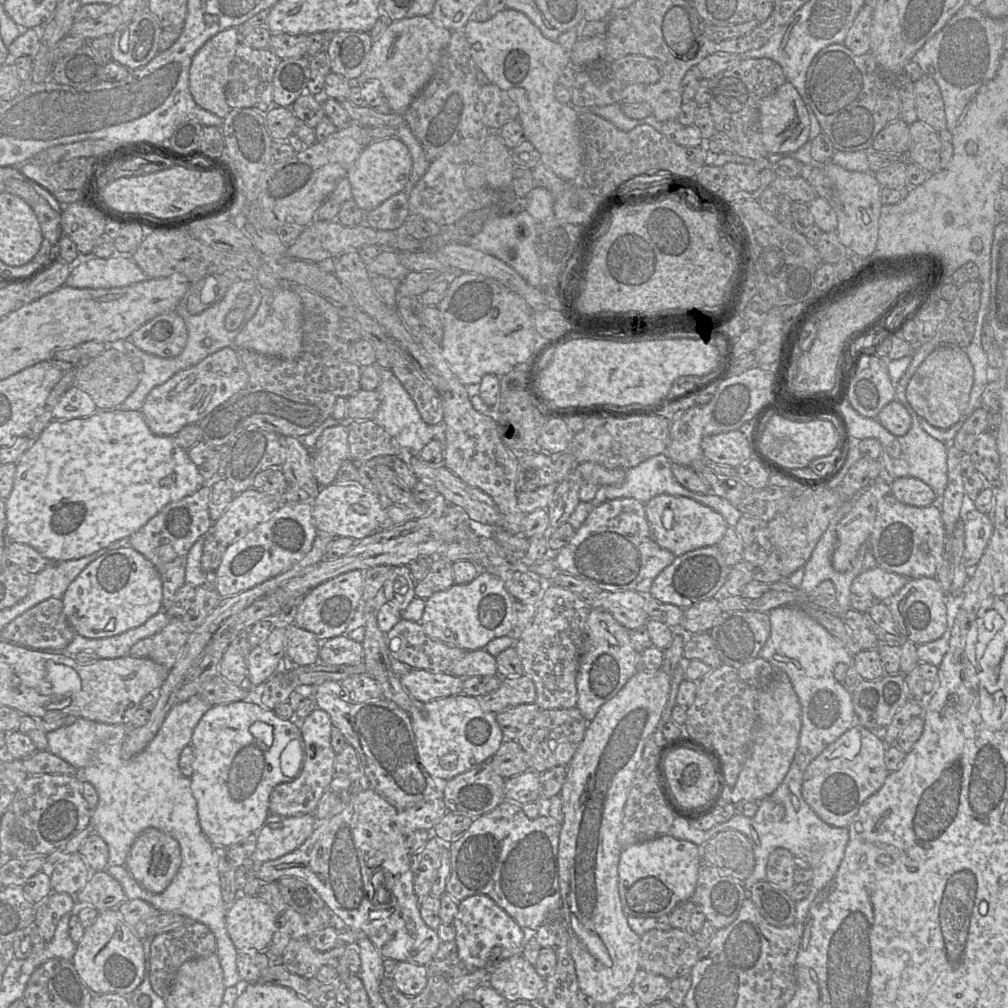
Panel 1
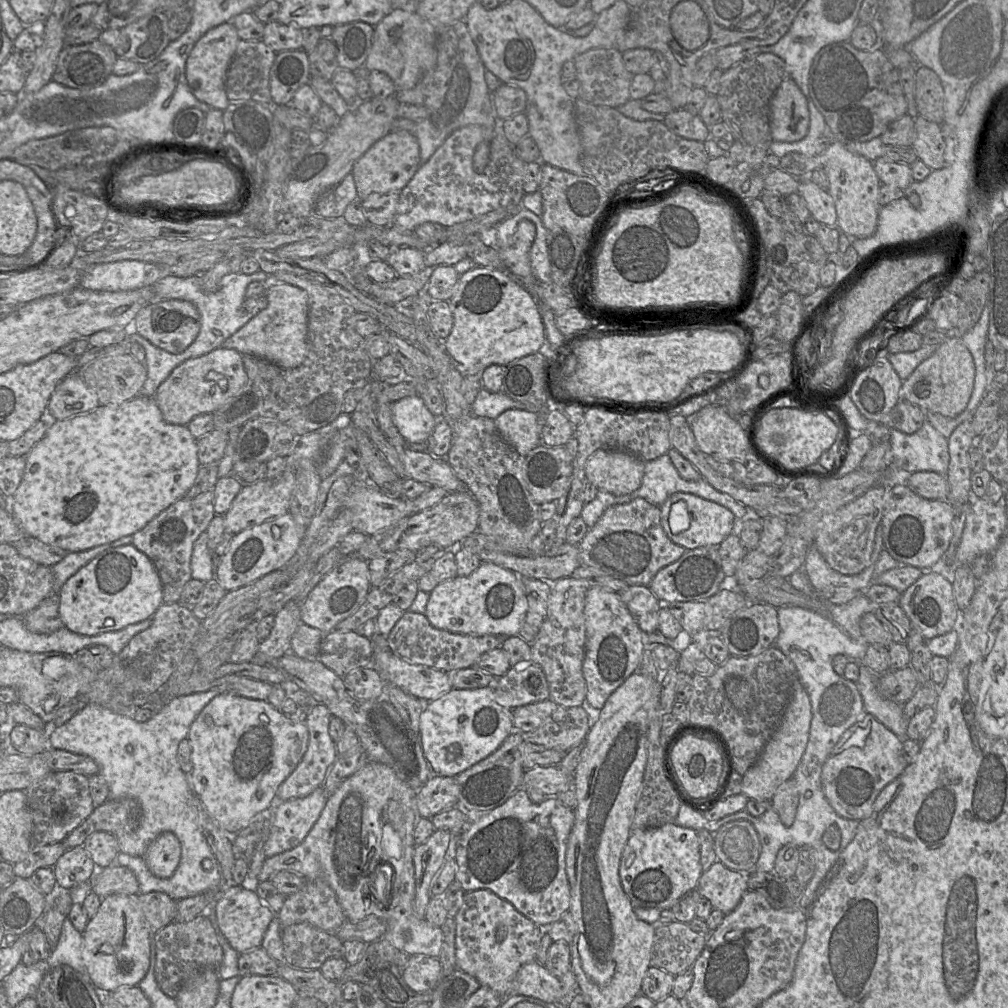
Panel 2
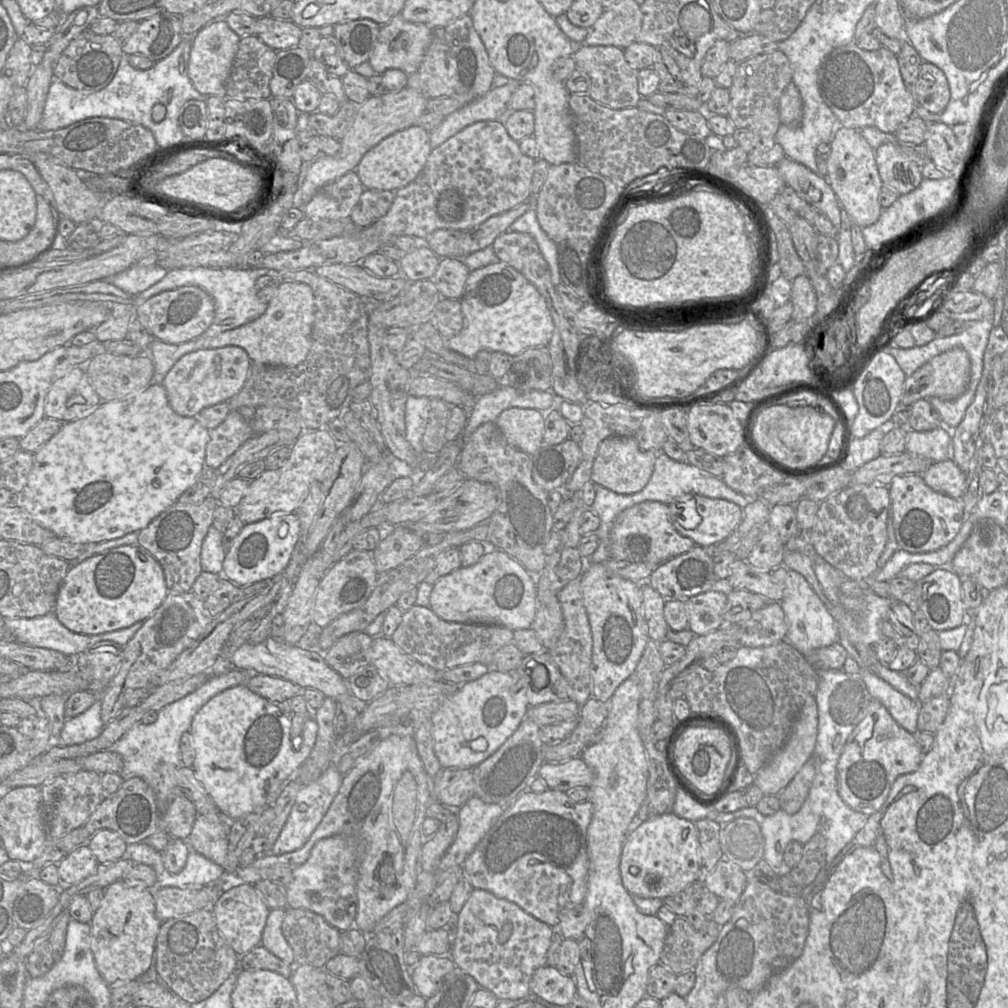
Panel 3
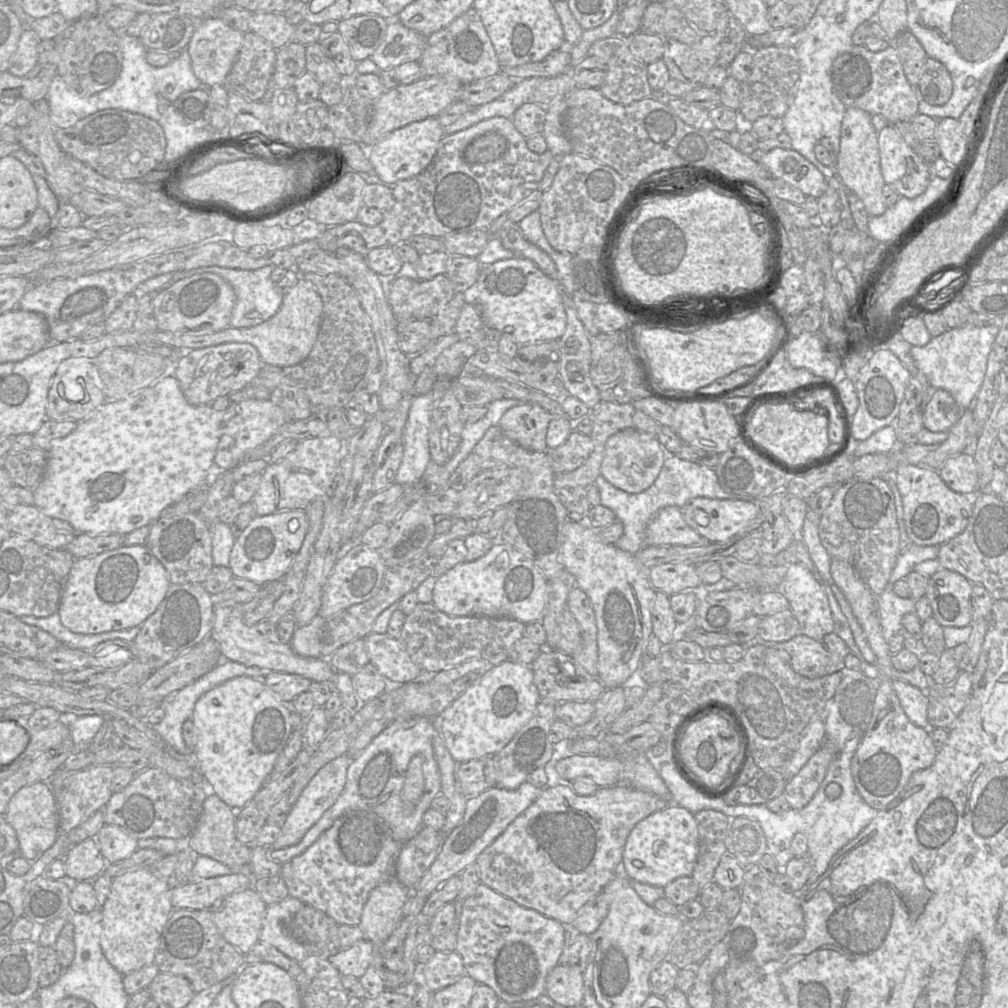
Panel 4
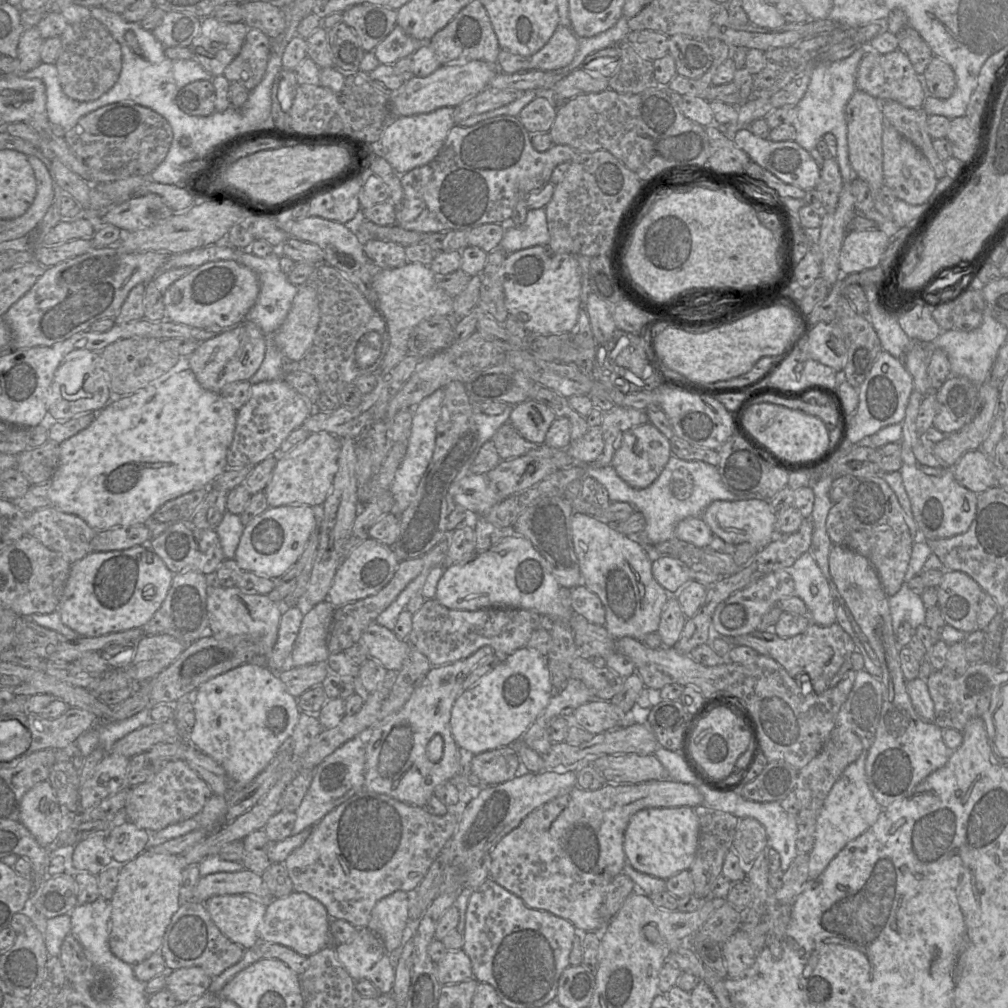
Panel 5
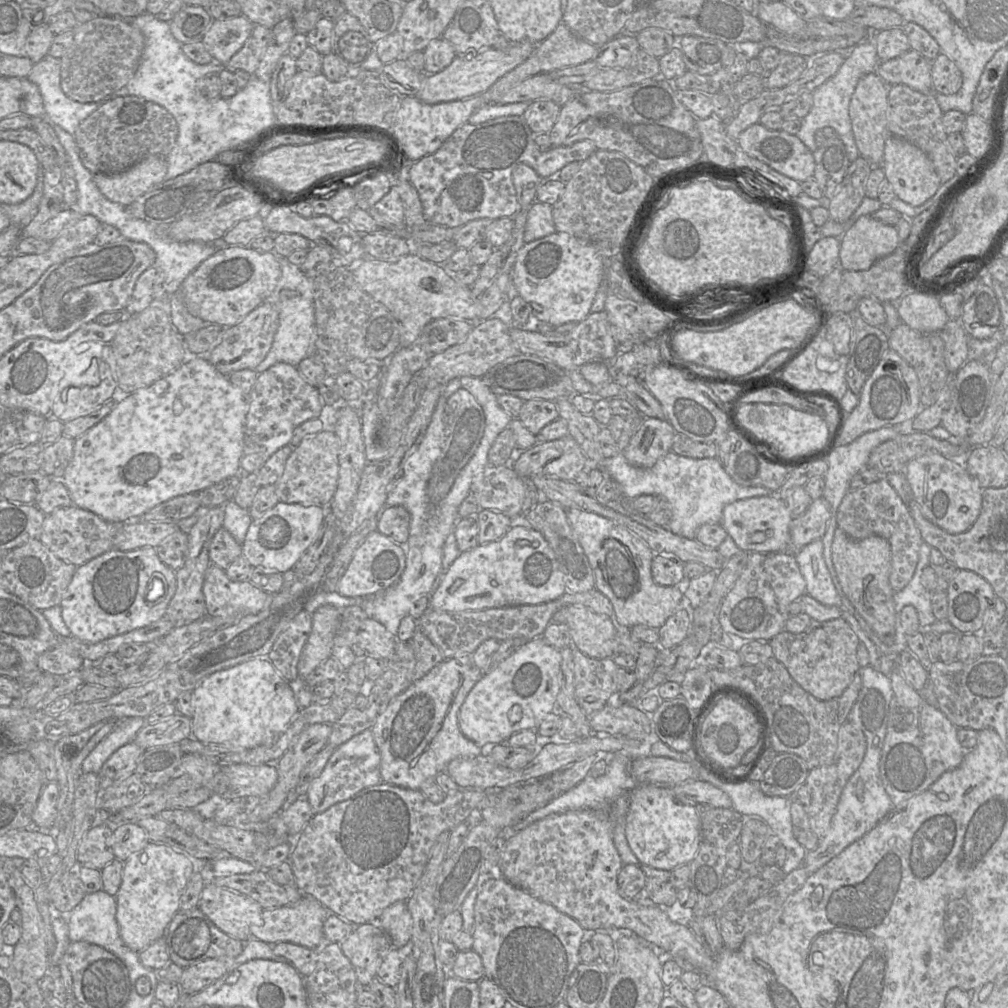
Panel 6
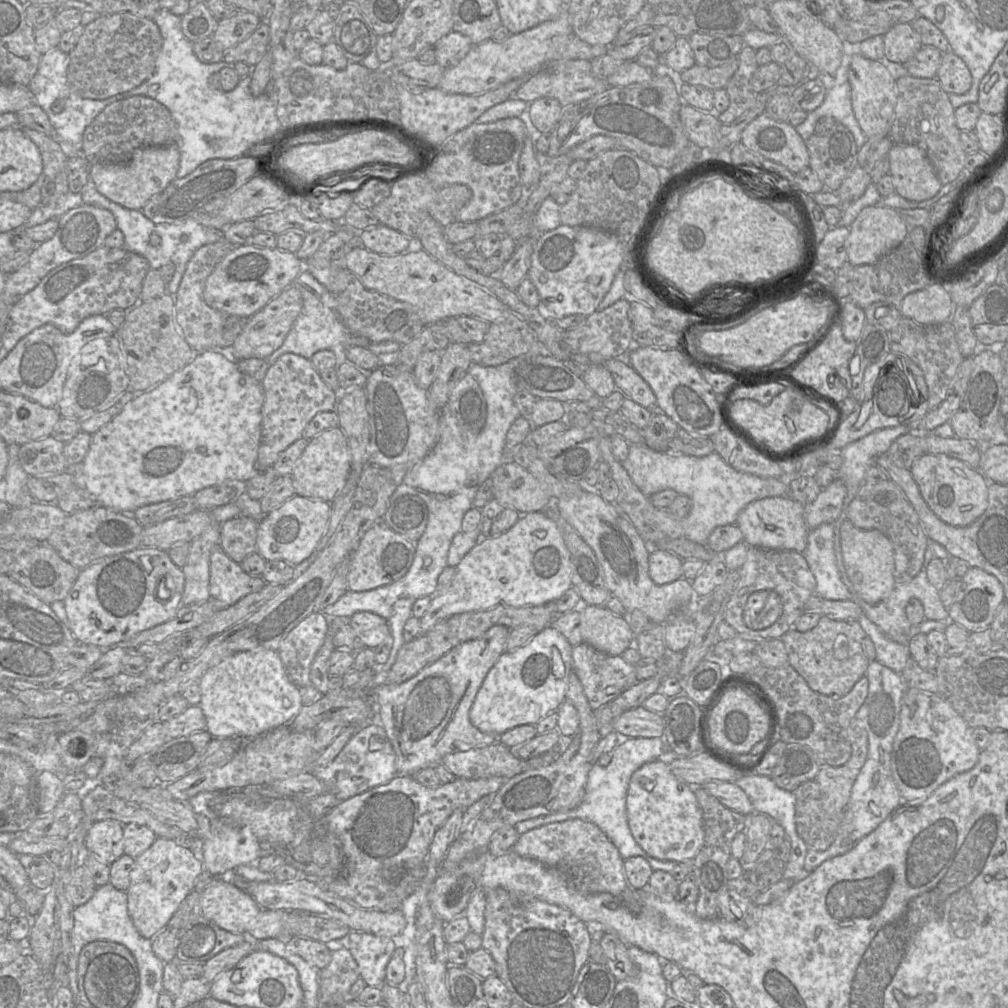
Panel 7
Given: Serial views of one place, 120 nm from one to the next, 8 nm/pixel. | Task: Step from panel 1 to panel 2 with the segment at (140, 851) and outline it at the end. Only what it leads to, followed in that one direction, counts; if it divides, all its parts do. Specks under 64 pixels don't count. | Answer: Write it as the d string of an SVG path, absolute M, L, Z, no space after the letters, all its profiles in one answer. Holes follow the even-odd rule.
M163 832L150 843L143 857L155 876L169 878L180 862L180 842L173 833Z

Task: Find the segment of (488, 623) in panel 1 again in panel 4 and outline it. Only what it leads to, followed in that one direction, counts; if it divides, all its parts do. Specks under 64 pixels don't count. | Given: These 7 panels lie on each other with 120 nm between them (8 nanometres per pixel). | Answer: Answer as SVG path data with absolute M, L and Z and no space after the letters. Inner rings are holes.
M496 544L480 558L459 563L436 579L432 603L450 616L510 617L524 624L541 621L547 581L537 566L507 544Z

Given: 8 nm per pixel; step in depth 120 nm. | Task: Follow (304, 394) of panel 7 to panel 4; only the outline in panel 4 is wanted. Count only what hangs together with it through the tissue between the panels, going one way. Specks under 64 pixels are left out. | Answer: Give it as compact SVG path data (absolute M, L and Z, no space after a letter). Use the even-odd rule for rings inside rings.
M243 399L236 415L224 424L214 457L214 466L224 470L232 470L248 460L248 453L273 436L286 422L284 410L270 399Z

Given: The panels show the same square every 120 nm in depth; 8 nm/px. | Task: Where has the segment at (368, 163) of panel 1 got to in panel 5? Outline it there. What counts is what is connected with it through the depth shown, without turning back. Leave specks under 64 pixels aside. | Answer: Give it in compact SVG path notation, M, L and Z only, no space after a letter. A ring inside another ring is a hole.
M442 107L425 114L392 118L378 141L378 153L399 175L428 164L437 156L449 131L456 125L453 114L454 107Z

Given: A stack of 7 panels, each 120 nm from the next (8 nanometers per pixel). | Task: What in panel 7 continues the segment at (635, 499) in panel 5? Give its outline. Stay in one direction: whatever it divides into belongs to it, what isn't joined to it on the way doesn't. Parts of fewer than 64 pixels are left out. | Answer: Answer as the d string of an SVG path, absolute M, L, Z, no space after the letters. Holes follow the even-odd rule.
M644 443L630 444L629 455L622 462L633 483L646 496L661 492L665 489L676 491L688 496L692 501L691 511L683 518L684 537L694 543L706 545L711 532L718 526L735 524L739 513L752 501L766 497L786 496L788 482L786 478L762 478L753 474L740 472L728 465L715 451L702 457L682 453L660 452L653 450Z

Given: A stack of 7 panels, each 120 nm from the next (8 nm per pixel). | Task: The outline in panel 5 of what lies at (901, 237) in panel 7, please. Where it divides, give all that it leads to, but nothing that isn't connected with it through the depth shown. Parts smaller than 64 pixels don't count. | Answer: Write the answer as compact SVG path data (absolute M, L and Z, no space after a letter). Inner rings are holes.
M880 229L848 232L839 256L841 274L850 275L877 267L888 245L889 236Z

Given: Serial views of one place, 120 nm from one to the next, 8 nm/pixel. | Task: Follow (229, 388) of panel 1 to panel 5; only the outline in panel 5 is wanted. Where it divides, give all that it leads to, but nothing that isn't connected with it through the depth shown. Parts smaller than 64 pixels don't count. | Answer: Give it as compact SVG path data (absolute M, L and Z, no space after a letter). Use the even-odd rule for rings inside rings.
M244 320L233 328L203 341L189 356L189 365L198 383L206 390L219 392L236 381L249 380L260 368L266 352L266 338L254 323Z

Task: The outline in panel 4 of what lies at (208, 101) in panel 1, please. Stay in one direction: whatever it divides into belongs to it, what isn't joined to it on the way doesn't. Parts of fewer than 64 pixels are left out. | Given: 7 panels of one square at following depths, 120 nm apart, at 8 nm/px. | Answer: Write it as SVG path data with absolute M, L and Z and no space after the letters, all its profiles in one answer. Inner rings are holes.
M213 15L198 21L187 50L191 57L195 76L206 86L224 85L227 75L237 59L244 33L228 26L219 15Z

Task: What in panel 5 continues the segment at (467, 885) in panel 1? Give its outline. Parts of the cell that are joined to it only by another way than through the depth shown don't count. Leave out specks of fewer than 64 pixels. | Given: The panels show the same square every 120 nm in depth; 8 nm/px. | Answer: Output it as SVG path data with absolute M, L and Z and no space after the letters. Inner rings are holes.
M670 778L642 783L607 782L596 790L574 786L564 794L528 814L521 823L505 835L489 851L491 865L489 878L515 894L532 909L547 911L571 922L575 928L602 931L607 922L600 914L607 887L625 866L624 833L630 818L646 808L695 808L703 803L703 796L691 785Z

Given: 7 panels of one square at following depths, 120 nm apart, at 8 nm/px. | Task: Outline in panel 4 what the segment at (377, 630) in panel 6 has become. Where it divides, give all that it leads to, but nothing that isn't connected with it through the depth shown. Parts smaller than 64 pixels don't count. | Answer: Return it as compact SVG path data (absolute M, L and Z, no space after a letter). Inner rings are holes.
M370 632L365 638L369 661L378 672L390 681L413 681L422 669L410 658L398 639L387 633Z

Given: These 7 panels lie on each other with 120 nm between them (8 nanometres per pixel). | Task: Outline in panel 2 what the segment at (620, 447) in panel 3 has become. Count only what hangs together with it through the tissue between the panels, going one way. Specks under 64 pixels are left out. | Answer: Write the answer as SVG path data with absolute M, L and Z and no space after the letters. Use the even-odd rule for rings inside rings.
M620 450L595 451L585 465L585 478L597 489L614 495L629 494L641 485L645 462Z

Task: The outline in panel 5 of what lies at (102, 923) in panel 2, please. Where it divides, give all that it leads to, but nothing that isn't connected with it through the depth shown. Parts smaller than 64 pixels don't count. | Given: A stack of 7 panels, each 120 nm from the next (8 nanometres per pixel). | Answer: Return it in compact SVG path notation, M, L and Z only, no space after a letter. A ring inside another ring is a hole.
M148 849L120 868L117 887L110 900L109 946L117 958L133 966L160 951L166 928L180 907L183 869L179 856Z

